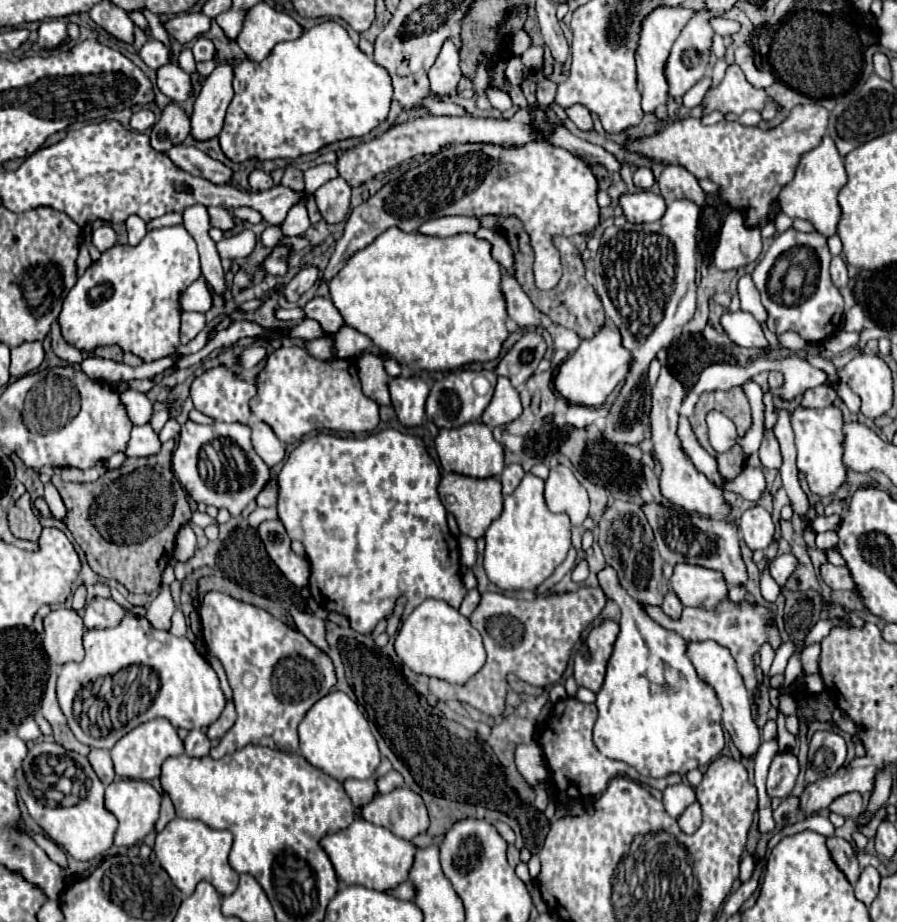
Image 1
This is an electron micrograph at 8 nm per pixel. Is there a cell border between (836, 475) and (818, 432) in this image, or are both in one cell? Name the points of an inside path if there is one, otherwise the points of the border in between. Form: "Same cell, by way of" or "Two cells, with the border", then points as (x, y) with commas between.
Same cell, by way of (823, 455)

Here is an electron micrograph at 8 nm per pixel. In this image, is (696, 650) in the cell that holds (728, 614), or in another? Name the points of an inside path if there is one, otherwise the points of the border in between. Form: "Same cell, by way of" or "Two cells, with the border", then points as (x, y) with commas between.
Two cells, with the border (686, 640), (712, 640), (718, 643), (718, 645), (722, 645), (722, 647), (727, 647), (736, 660), (738, 671), (743, 677), (746, 689), (751, 692)

